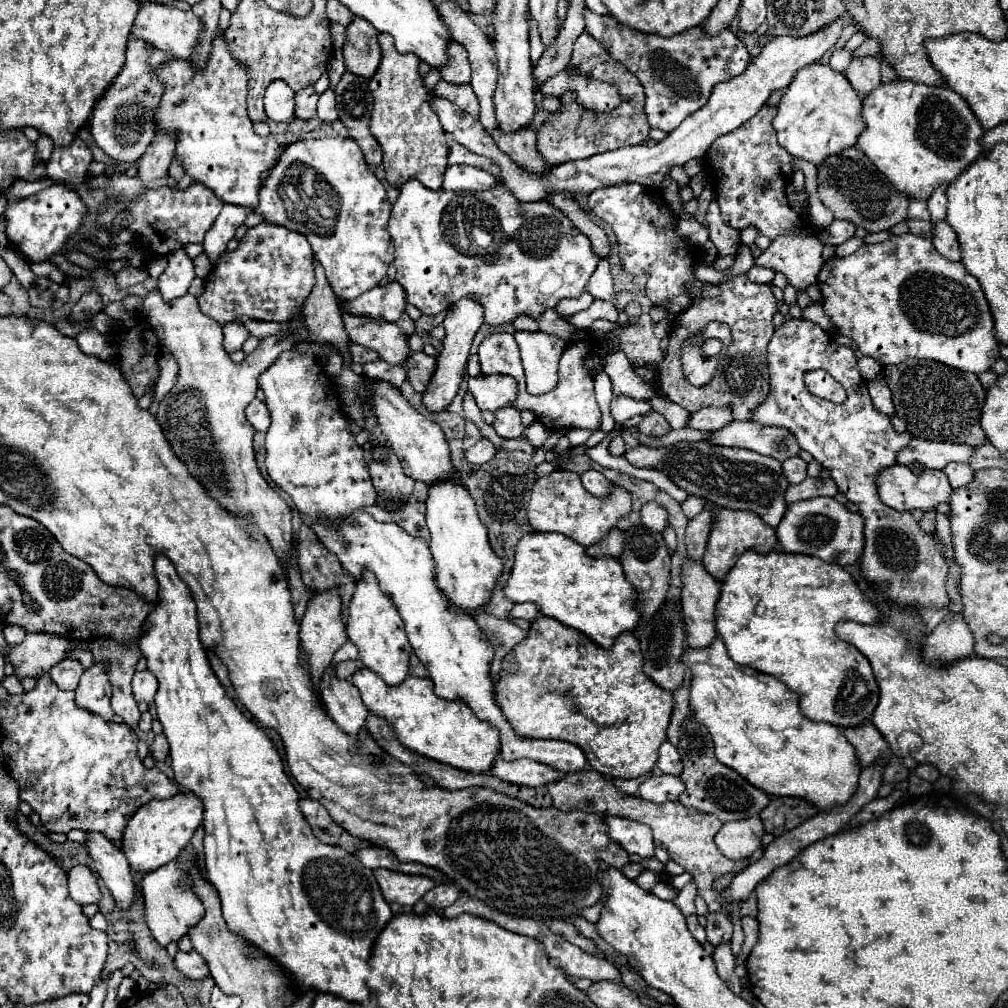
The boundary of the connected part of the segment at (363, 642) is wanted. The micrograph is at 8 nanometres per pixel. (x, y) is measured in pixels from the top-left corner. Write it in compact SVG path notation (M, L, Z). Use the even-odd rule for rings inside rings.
M366 571L360 581L356 581L356 591L350 601L350 619L346 625L348 639L358 647L360 661L370 671L378 673L388 685L400 685L408 677L408 661L412 655L412 647L408 643L404 621L396 609L396 605L380 591L374 573Z

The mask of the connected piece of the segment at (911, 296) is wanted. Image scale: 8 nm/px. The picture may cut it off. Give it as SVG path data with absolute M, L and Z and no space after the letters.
M894 235L884 243L862 245L848 257L832 257L820 271L818 287L824 295L824 311L832 317L836 329L858 343L862 355L876 359L880 365L898 365L904 359L932 359L948 367L984 373L1000 357L1000 343L994 337L994 319L980 283L964 269L962 263L940 257L932 241L918 235Z

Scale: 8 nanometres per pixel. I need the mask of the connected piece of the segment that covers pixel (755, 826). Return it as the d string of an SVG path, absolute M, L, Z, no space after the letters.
M752 815L724 823L722 829L716 833L716 845L730 859L746 859L762 847L762 835L762 819L760 815Z

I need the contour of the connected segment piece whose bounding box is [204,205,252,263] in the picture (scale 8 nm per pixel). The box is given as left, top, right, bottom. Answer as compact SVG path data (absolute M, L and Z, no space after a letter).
M224 205L220 217L212 225L210 233L206 233L204 241L204 253L212 263L220 259L220 255L226 251L226 245L230 239L234 239L236 229L244 223L244 219L250 215L250 209L238 209L238 205Z

